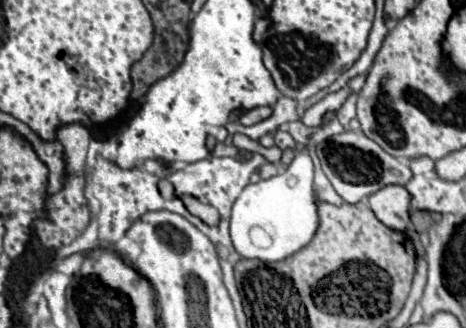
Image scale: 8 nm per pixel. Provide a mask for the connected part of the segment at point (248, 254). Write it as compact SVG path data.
M308 148L298 152L280 174L248 184L236 198L230 216L230 238L242 258L278 262L308 246L318 230L318 198L314 192L314 166Z

